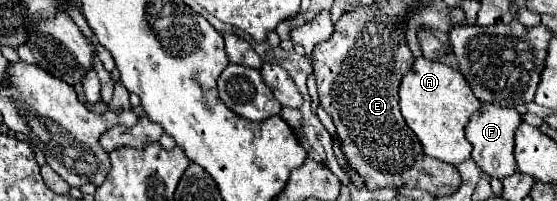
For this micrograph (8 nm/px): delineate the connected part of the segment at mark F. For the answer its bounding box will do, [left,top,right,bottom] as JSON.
[466,104,522,178]

